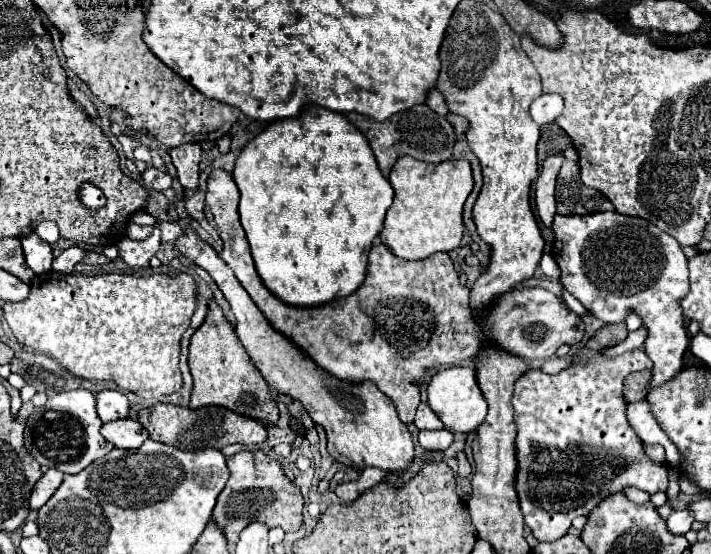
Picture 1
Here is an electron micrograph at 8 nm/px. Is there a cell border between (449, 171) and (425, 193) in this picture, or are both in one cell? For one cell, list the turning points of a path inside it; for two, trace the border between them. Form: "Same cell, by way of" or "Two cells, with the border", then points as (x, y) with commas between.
Same cell, by way of (445, 177)

